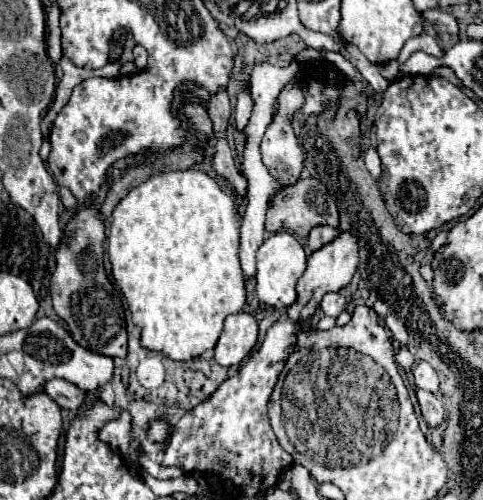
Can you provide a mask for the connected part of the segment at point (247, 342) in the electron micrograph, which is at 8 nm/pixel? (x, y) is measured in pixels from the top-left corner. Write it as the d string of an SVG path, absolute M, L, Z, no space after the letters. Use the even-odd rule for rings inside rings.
M230 314L224 320L224 330L214 346L214 360L220 366L240 364L258 340L258 322L250 314Z

